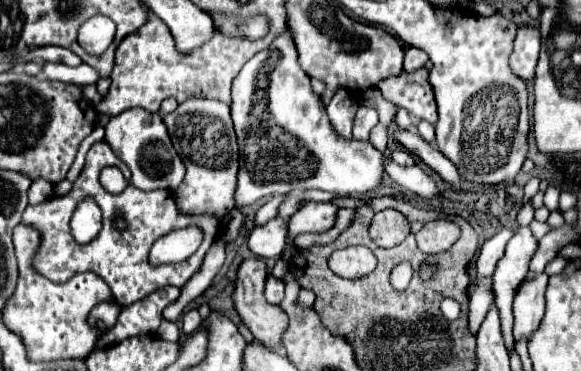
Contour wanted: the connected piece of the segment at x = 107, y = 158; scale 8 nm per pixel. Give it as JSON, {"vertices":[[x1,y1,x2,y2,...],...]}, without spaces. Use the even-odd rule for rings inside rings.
{"vertices":[[97,142,97,144,93,144,93,150,89,150,85,168,83,168,81,176,77,178,75,188,69,194,59,196,59,198,51,198,43,204,37,204,37,206,25,208,21,222,33,226,41,236,41,244,39,244,39,250,35,252,35,260,33,260,35,270,39,274,43,274,45,278,49,278,51,282,67,282,69,278,75,276,75,272,95,272,111,288,115,298,123,300,118,301,121,306,127,306,145,298,155,288,157,290,163,286,183,288,191,280,191,276,199,272,201,262,203,262,211,242,219,234,221,222,211,216,185,216,185,214,181,214,177,210,177,206,173,202,173,194,169,190,143,192,143,190,135,188,133,184,127,184,127,188,121,194,117,194,117,196,109,194,99,184,99,172,105,166,115,166,123,172,123,176,127,180,131,178,129,168,113,154,111,146,107,142],[85,198,93,198,99,204,99,208,103,212,103,228,93,242,89,242,87,246,81,246,73,240,69,222,71,222,71,216,73,216,77,204],[117,212,121,212,123,218,129,222,129,228,125,232,117,232,113,228,113,220,115,220],[185,226,197,226,203,230,203,242,201,242,199,250,181,264,151,266,147,256,149,256,149,248,153,246,153,242,159,240,161,236,165,236,173,230,185,228]]}

